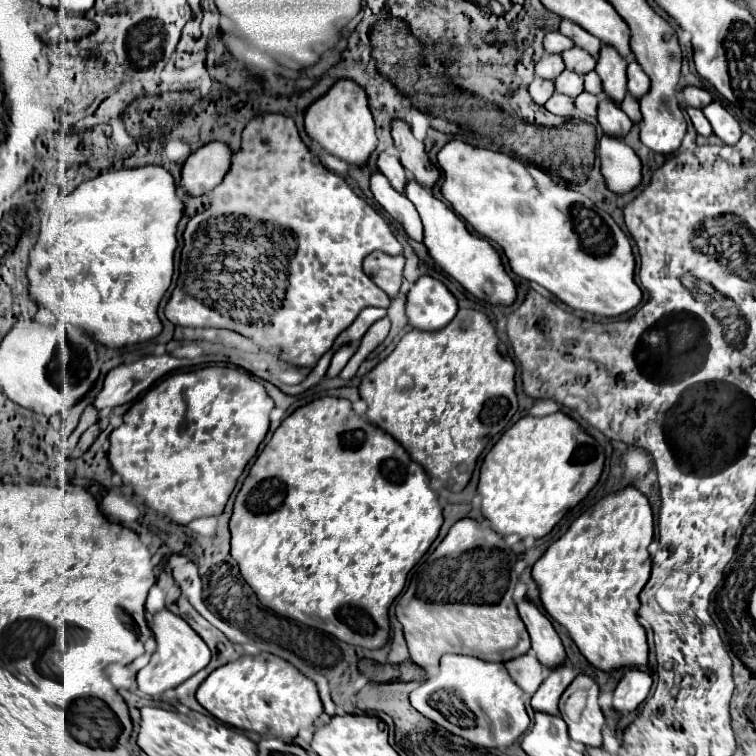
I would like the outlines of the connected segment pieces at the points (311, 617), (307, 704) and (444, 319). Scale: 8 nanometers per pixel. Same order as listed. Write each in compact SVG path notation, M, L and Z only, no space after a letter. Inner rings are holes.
M322 397L314 399L312 403L296 409L292 415L288 415L280 427L274 431L272 439L264 447L264 451L258 455L256 463L252 465L236 501L234 501L234 513L230 519L230 531L232 531L232 557L238 561L240 573L246 579L246 583L254 589L258 601L272 609L274 613L300 621L308 627L326 631L334 635L336 639L364 647L364 649L380 649L388 643L390 637L390 623L388 623L388 609L392 601L404 591L406 577L410 569L422 559L434 539L438 537L442 527L442 507L438 503L436 493L430 489L430 477L426 471L410 459L406 449L392 439L390 433L380 429L378 425L362 419L352 409L352 403L348 399L336 399L336 397Z
M272 653L242 655L212 671L196 691L198 703L216 719L242 731L274 735L292 741L300 729L308 729L324 713L316 685L292 663Z
M424 275L410 287L404 309L414 329L440 331L454 319L458 305L444 283Z

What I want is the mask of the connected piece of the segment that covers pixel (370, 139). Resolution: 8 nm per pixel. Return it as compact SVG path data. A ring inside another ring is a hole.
M348 79L338 81L322 99L314 101L306 109L306 133L318 141L324 151L356 167L364 167L370 159L370 153L378 145L366 93L360 85Z

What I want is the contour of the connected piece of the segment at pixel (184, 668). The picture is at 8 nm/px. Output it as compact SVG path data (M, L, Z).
M166 609L154 615L154 635L156 635L158 647L156 647L154 655L150 657L150 663L144 669L140 669L136 675L138 689L152 697L160 695L168 689L176 689L180 683L184 683L194 673L204 669L210 661L210 649L200 639L200 635L194 633L194 629L184 619L180 619L178 615L174 615Z

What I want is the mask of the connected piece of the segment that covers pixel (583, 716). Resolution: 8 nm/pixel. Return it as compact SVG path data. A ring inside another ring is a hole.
M580 673L570 685L568 689L562 693L560 697L560 715L562 719L566 721L568 725L568 733L574 741L586 745L586 747L600 747L602 745L602 725L604 725L604 715L600 711L600 705L598 705L598 685L594 683L592 677ZM582 689L584 691L584 697L586 697L586 705L578 711L580 715L578 717L570 717L568 715L568 699L578 691Z

